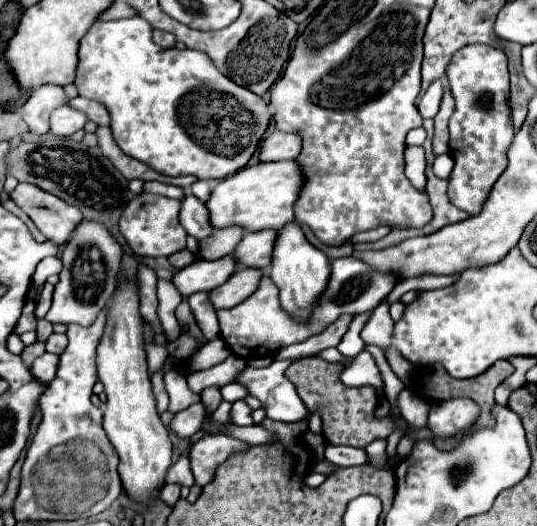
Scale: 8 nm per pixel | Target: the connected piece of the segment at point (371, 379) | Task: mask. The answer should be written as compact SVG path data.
M362 351L354 357L354 361L350 365L346 365L344 373L342 373L342 383L348 387L362 387L362 385L372 385L374 389L378 389L378 395L384 387L382 383L382 375L374 363L374 359L370 357L368 351Z

